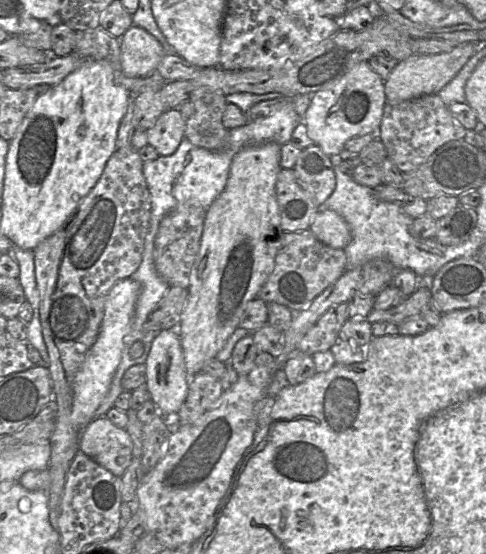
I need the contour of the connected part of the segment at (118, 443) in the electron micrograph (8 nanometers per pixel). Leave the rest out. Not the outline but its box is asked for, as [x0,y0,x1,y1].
[79,417,133,477]

